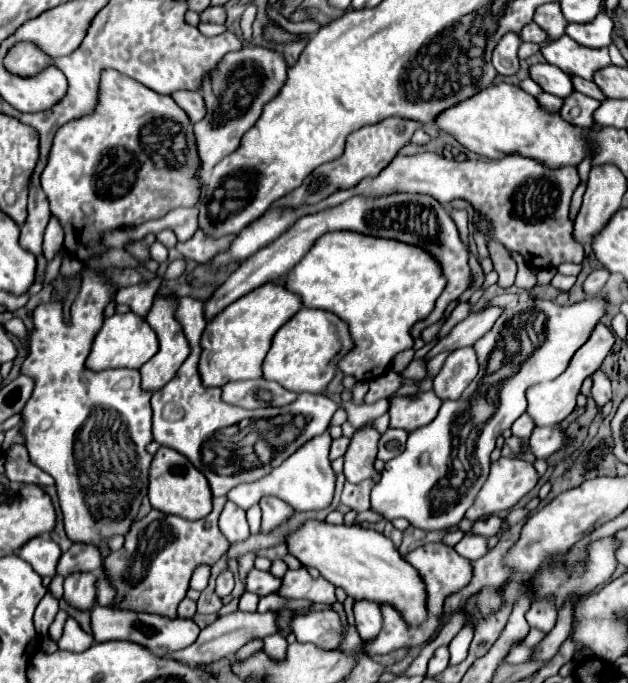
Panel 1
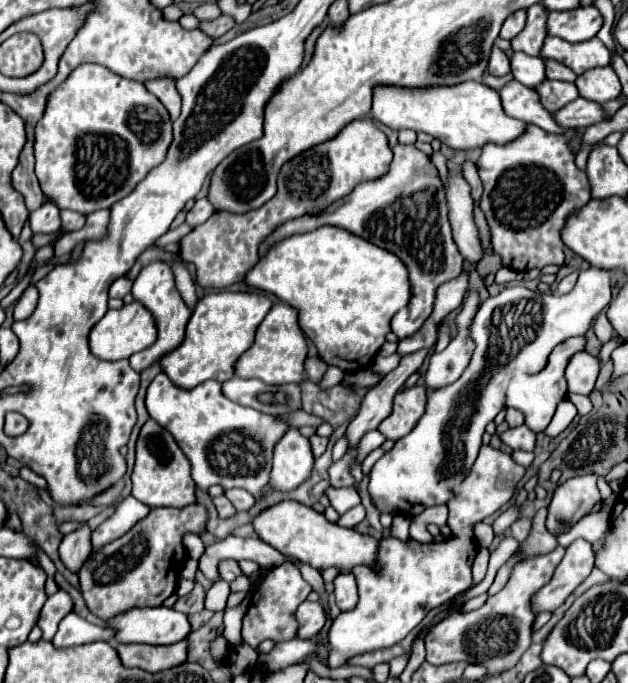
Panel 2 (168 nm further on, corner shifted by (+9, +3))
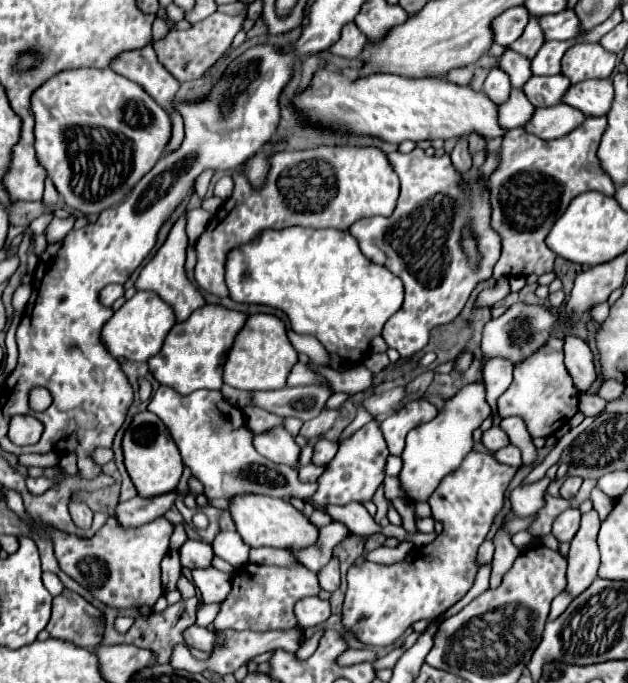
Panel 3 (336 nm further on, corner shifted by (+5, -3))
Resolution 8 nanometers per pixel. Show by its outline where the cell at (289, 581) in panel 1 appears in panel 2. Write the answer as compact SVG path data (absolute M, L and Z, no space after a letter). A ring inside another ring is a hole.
M293 563L271 567L261 579L261 583L255 587L255 591L251 591L251 603L247 607L247 613L243 615L243 627L241 627L243 641L255 649L265 639L271 639L273 643L297 639L299 625L295 621L295 609L299 603L307 599L311 591L313 591L311 585L301 577L299 569Z

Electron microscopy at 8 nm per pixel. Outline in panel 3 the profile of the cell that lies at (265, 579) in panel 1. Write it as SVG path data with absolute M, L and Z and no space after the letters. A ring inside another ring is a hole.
M187 541L181 547L181 565L187 569L195 567L213 567L213 547L205 541Z

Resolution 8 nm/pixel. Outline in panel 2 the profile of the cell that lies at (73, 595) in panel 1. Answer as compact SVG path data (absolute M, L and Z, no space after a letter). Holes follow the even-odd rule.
M81 523L81 527L77 531L63 537L61 547L59 547L59 555L61 555L61 561L73 573L77 573L79 567L89 557L89 553L91 553L91 529L87 523Z

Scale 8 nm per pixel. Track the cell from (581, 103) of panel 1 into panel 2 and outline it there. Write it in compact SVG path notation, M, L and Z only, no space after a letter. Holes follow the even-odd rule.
M547 79L547 81L541 81L541 85L537 85L535 91L539 93L539 99L543 101L543 107L547 107L551 113L555 113L563 105L567 105L567 103L571 103L579 97L575 85L567 83L567 81Z

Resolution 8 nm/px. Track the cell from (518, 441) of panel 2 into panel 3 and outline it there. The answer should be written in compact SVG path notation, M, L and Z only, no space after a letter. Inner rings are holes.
M491 427L489 431L483 433L483 445L485 445L489 451L495 453L495 451L511 445L511 441L509 441L507 433L505 433L501 427Z

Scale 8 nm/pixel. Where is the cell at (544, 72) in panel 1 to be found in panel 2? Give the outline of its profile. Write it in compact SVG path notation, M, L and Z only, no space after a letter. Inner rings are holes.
M513 53L511 57L513 79L525 87L535 87L545 79L545 61L541 57L531 57L527 53Z

